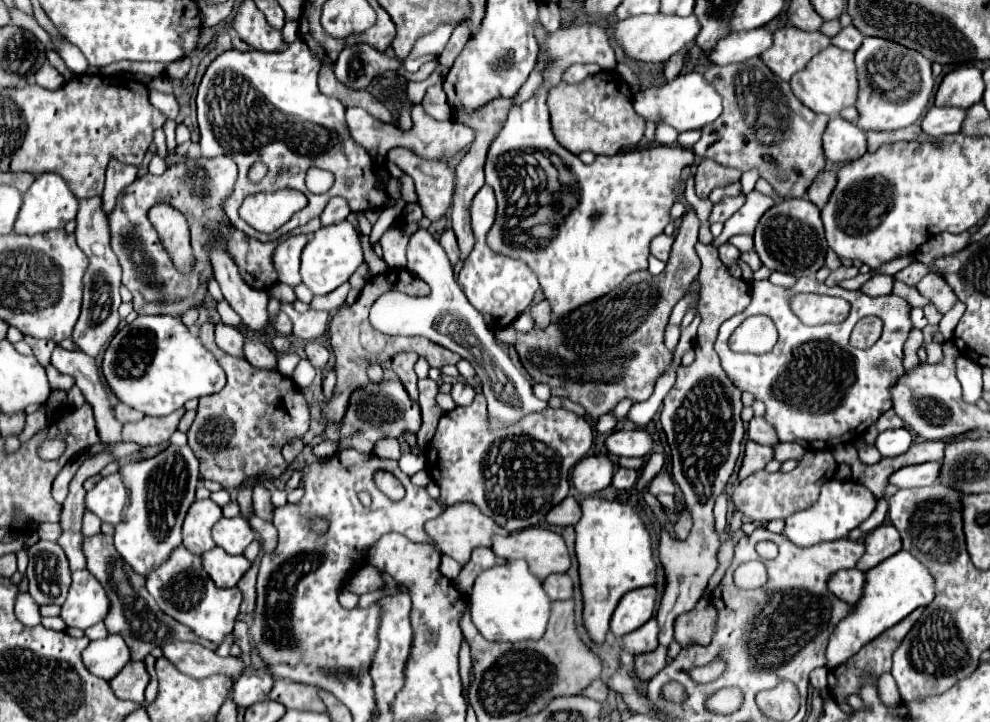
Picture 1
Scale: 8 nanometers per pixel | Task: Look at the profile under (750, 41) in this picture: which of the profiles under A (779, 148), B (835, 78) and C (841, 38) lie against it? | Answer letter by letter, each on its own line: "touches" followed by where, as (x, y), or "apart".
A: touches (733, 62)
B: apart
C: apart

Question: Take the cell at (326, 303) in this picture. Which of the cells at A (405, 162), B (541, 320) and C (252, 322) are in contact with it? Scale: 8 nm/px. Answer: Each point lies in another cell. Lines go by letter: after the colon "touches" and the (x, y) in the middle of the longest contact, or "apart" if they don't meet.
A: apart
B: apart
C: apart

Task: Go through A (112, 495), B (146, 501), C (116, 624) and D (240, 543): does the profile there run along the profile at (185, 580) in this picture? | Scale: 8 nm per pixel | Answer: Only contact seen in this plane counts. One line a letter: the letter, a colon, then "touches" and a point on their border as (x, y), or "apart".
A: apart
B: touches (164, 561)
C: touches (175, 618)
D: apart

